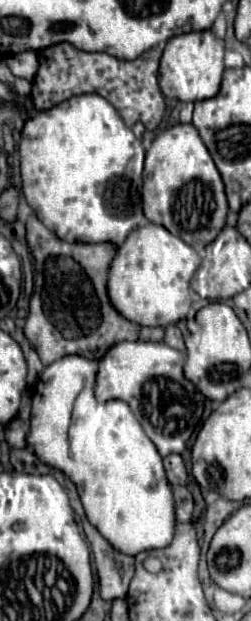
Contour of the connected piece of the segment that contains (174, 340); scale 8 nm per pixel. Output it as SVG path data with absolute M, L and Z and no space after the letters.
M167 326L165 328L165 344L169 344L171 348L177 348L179 352L185 352L185 344L183 344L183 336L181 330L177 326Z

